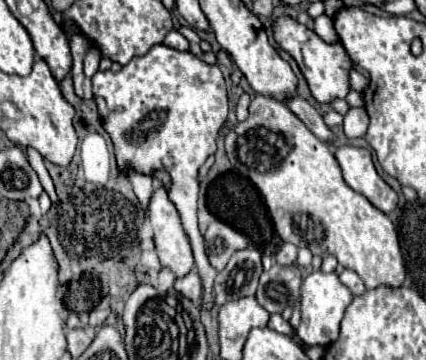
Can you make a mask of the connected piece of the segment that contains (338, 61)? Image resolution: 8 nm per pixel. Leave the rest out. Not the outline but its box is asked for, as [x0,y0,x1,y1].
[271,16,353,102]

